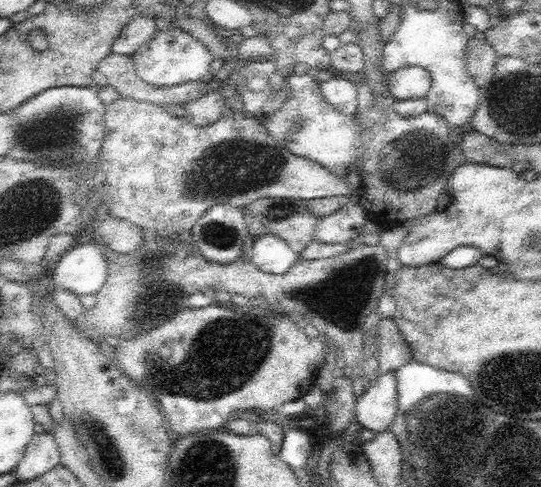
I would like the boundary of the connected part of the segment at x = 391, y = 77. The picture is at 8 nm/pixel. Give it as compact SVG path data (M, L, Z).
M408 66L386 74L385 90L391 99L400 101L427 99L431 83L427 69Z

